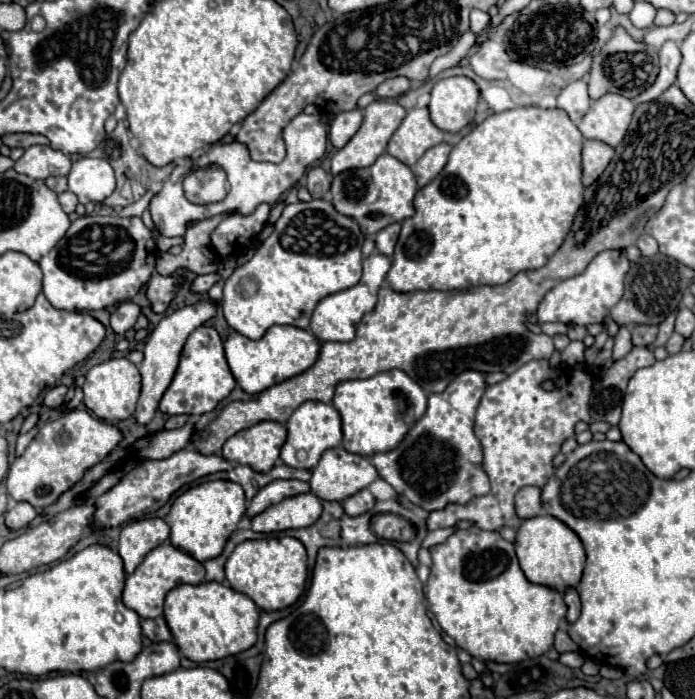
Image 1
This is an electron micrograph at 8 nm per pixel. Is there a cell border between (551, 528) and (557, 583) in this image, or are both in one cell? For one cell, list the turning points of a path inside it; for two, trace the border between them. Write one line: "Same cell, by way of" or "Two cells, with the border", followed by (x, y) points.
Same cell, by way of (557, 555)

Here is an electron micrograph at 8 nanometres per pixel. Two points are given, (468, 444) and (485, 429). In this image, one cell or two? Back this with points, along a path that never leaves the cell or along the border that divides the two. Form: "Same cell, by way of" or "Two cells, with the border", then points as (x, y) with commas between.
Two cells, with the border (472, 499), (487, 495), (490, 492), (490, 482), (482, 467), (482, 448), (480, 441), (478, 441), (474, 433), (476, 409), (487, 386)

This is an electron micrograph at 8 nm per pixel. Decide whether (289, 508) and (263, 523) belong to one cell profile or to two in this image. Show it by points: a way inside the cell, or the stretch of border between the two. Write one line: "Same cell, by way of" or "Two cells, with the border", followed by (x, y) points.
Same cell, by way of (267, 522)

